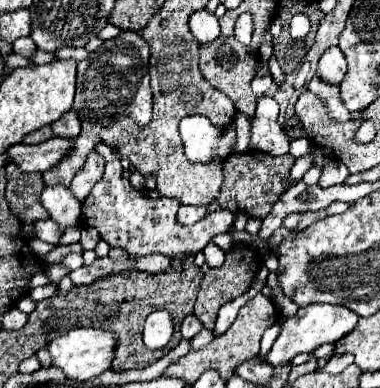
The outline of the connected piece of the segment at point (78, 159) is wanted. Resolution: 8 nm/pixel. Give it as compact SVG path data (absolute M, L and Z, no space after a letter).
M123 30L115 40L107 40L99 50L91 52L87 60L81 60L77 64L77 94L73 108L77 108L77 114L81 116L81 134L77 136L73 152L65 160L57 164L57 168L43 172L45 186L69 186L77 170L85 164L87 152L91 152L101 140L101 128L115 124L121 118L133 118L139 126L145 126L151 120L151 106L153 102L149 88L149 46L141 38L141 34Z

